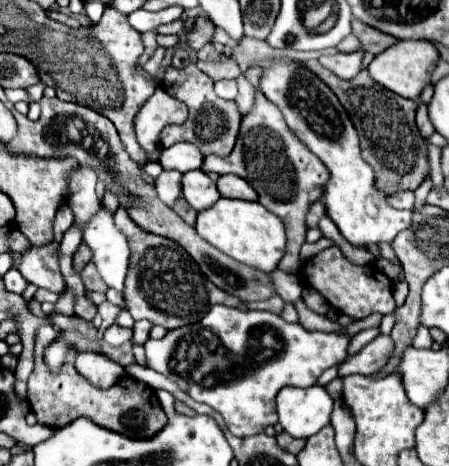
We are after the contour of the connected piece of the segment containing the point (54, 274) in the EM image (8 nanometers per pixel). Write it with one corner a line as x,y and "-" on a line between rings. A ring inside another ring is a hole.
49,243
45,247
31,247
27,253
23,253
19,271
29,283
53,291
57,295
63,295
65,279
59,271
57,257
59,257
57,243

